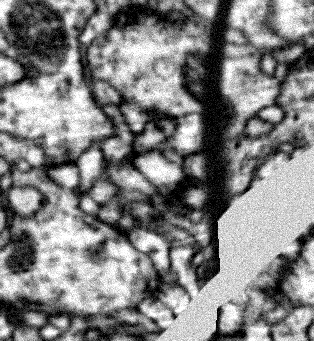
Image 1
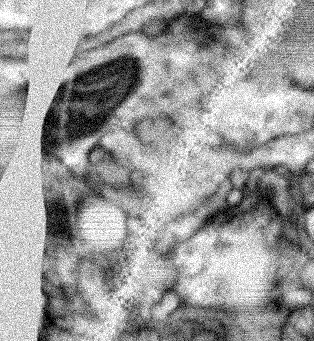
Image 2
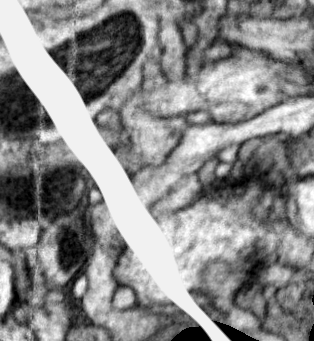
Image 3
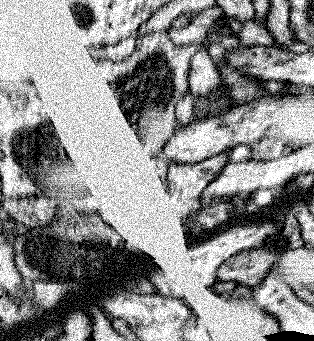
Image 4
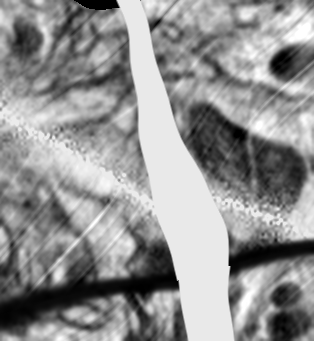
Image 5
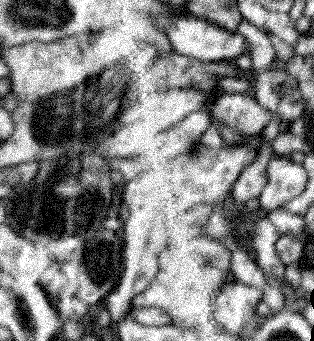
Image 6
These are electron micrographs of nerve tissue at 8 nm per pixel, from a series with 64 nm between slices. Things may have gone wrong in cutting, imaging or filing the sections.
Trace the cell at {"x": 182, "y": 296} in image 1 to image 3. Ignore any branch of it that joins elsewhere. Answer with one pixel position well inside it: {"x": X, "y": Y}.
{"x": 79, "y": 288}

